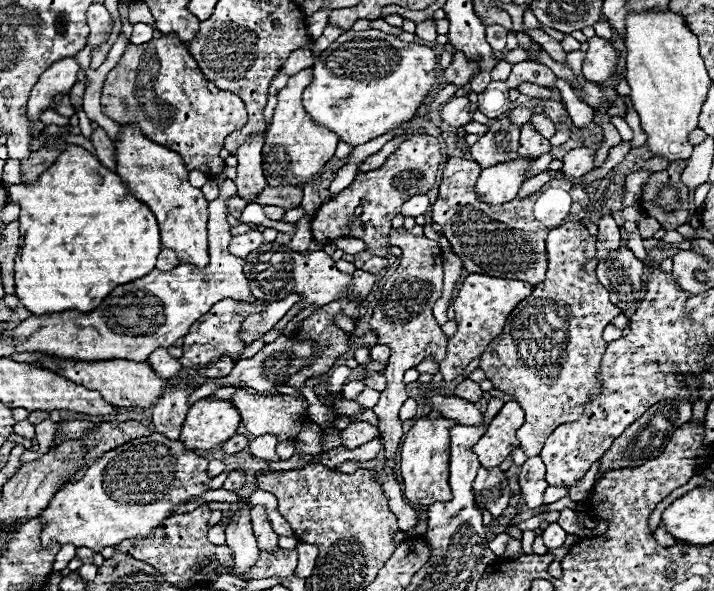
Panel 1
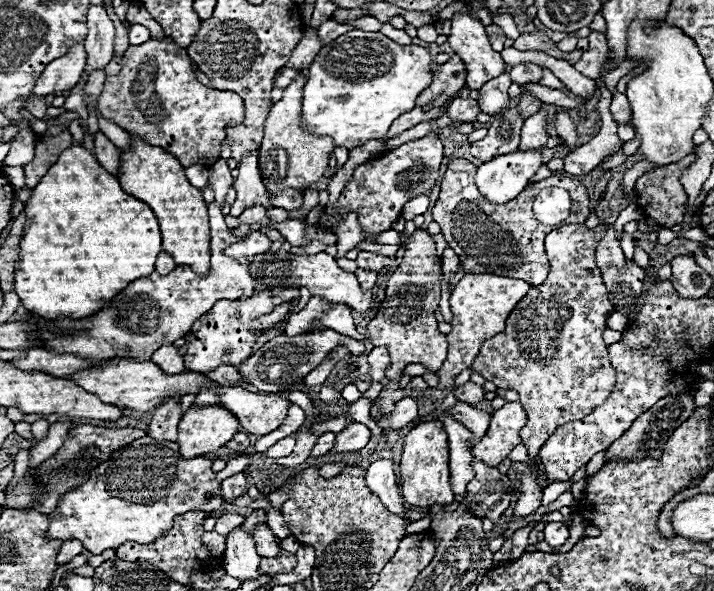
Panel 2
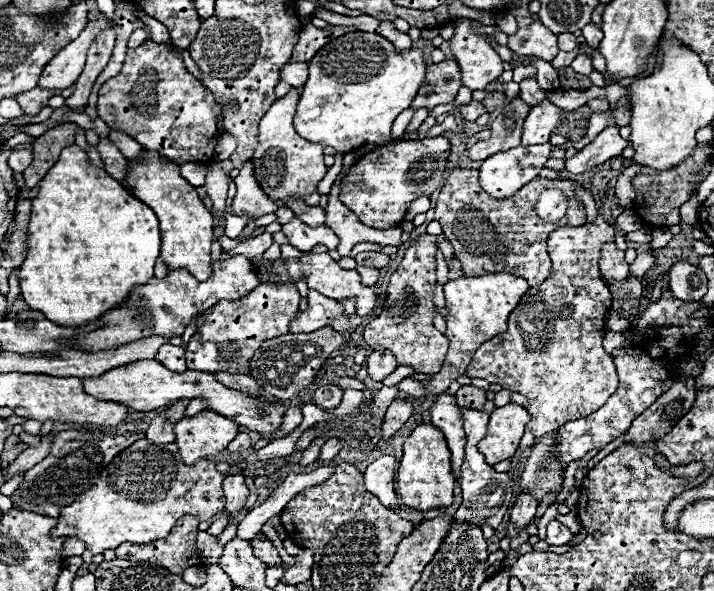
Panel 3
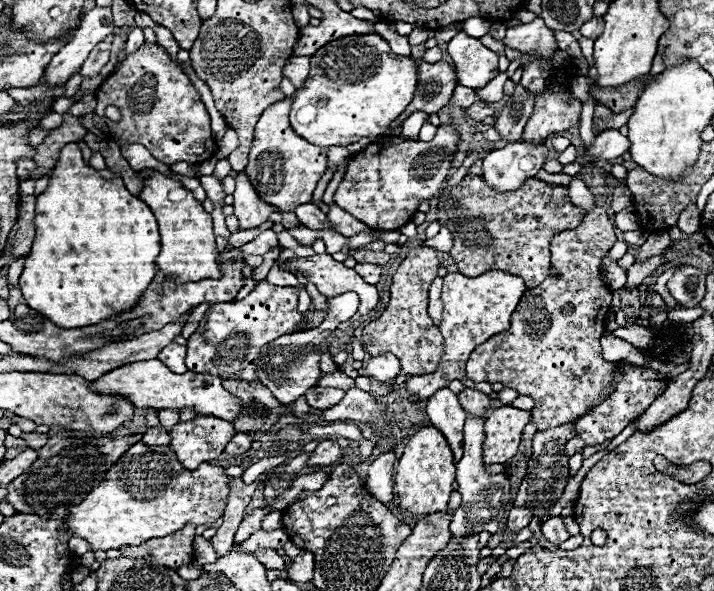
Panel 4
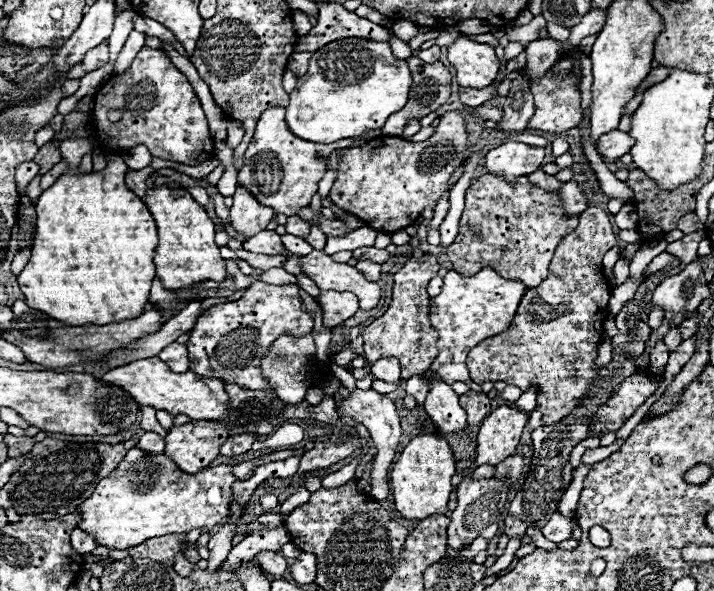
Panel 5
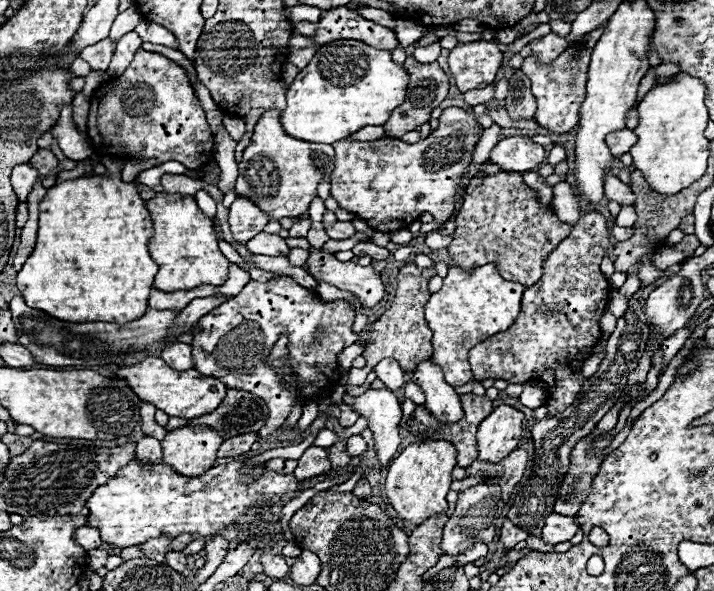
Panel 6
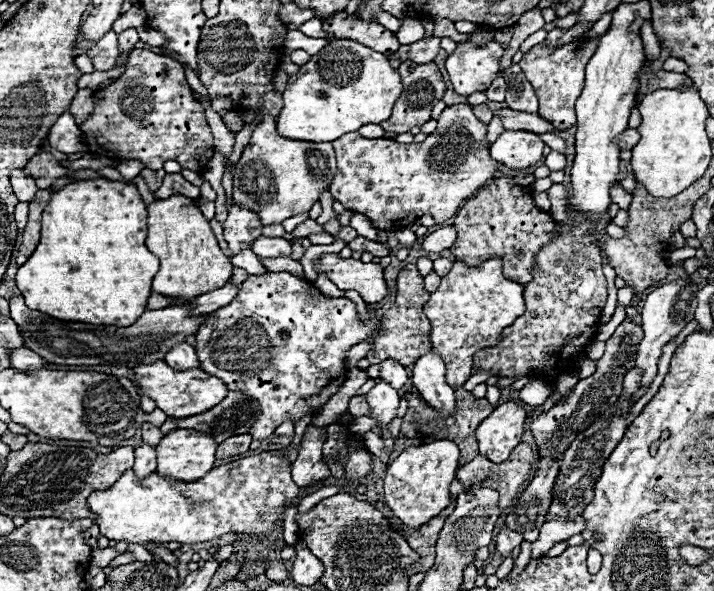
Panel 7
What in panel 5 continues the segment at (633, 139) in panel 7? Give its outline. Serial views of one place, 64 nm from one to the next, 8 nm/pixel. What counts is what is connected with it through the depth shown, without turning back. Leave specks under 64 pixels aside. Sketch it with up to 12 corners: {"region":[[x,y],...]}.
{"region":[[606,132],[596,142],[608,160],[628,154],[634,140],[628,132]]}

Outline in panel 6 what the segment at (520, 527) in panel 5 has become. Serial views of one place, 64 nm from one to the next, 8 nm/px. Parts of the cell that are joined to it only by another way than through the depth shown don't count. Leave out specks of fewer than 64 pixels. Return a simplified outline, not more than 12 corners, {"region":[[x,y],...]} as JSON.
{"region":[[510,520],[502,524],[500,540],[506,548],[512,548],[526,534],[520,526]]}

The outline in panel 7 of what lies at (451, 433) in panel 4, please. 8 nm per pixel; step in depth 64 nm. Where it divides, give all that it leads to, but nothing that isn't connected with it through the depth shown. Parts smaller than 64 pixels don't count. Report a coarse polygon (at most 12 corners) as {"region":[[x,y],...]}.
{"region":[[430,350],[414,364],[412,384],[442,416],[456,412],[444,362]]}

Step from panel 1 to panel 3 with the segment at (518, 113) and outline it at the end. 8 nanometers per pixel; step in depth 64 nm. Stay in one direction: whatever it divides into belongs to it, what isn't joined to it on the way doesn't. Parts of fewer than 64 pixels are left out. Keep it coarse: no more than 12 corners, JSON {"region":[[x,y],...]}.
{"region":[[536,78],[520,82],[520,98],[534,108],[544,100]]}

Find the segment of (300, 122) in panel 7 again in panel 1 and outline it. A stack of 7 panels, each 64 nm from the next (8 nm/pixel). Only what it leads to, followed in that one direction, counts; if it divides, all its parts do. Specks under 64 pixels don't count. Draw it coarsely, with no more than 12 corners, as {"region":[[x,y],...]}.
{"region":[[380,30],[322,52],[306,112],[352,146],[440,86],[432,48]]}

